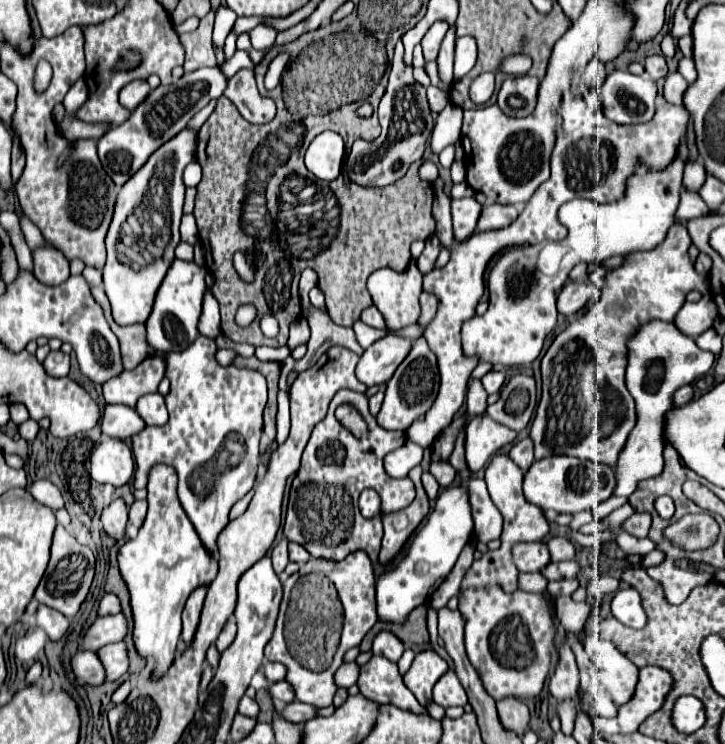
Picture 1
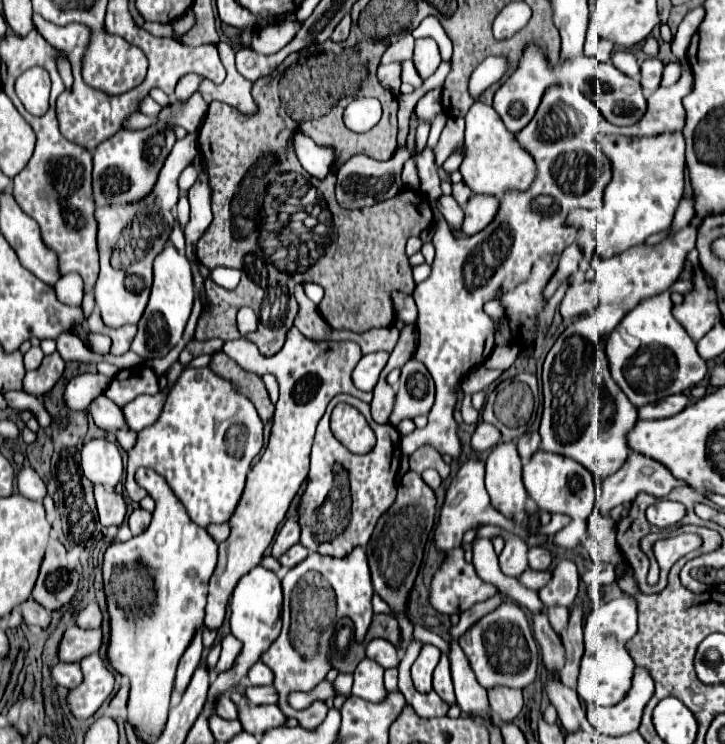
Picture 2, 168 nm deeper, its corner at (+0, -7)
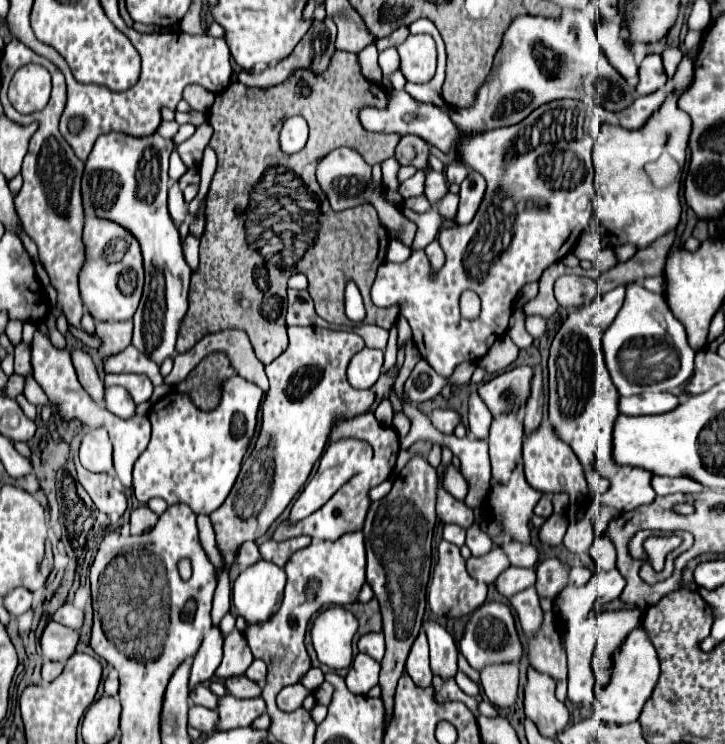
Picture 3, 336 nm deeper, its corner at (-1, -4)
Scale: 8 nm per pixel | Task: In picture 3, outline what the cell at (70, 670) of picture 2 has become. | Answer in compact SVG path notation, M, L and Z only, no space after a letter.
M45 662L43 664L43 682L51 682L51 680L55 680L61 672L63 672L63 668L65 668L65 664L63 662Z

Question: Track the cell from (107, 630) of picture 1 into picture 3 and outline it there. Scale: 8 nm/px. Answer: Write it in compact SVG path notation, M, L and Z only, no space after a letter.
M47 622L47 628L41 636L41 654L47 660L67 662L79 644L79 632L57 622Z

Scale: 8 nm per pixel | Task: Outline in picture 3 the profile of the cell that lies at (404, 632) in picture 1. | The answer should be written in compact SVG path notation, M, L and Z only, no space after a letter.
M373 598L367 604L349 604L345 606L355 614L359 620L359 634L369 634L369 632L381 632L381 610L379 602Z

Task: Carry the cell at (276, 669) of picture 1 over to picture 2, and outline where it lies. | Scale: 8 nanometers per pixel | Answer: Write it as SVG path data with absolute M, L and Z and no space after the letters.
M258 661L258 663L254 663L254 667L250 667L248 681L250 681L250 685L272 685L274 675L262 661Z

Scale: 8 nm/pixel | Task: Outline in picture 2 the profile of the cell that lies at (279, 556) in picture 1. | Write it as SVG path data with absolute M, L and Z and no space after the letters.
M296 513L278 531L274 545L272 545L272 555L278 559L282 553L286 553L292 545L298 543L298 537L300 537L300 523L298 523L298 513Z

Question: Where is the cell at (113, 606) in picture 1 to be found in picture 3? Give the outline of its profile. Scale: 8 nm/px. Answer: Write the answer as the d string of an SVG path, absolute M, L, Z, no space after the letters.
M63 604L63 606L55 612L55 616L53 616L55 622L61 622L61 624L65 624L65 626L69 626L69 628L77 628L77 630L81 630L83 618L85 618L85 612L79 610L79 608L75 608L73 604Z

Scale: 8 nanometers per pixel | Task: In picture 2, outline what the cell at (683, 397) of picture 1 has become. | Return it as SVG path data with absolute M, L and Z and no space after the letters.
M670 395L664 399L658 399L656 403L648 403L638 407L638 419L664 419L680 413L688 405L686 395Z

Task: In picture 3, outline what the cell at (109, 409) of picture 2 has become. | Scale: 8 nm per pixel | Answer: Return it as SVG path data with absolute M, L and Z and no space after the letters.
M75 350L71 356L73 356L73 366L75 366L75 370L77 370L79 382L81 382L81 386L85 388L85 392L87 392L93 400L103 402L103 400L105 400L105 386L103 386L101 378L97 376L97 370L95 370L95 364L93 364L91 356L85 354L83 350Z

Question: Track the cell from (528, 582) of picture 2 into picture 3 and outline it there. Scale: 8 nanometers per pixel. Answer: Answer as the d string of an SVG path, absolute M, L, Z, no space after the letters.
M511 566L511 568L507 568L507 572L503 572L503 576L499 576L495 580L495 586L497 586L499 594L511 598L513 594L521 592L523 588L531 588L535 584L535 580L537 580L535 570Z

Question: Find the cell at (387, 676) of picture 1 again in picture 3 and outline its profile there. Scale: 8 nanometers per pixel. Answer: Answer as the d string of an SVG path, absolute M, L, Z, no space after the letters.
M357 654L345 678L347 688L355 694L367 694L373 686L377 686L379 670L381 670L381 664L371 660L371 656Z

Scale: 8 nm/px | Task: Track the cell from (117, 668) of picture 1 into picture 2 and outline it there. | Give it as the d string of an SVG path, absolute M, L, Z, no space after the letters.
M98 653L82 659L80 667L84 679L78 687L68 691L66 703L76 719L86 719L92 717L98 711L98 707L106 701L106 697L112 693L114 675L98 657Z

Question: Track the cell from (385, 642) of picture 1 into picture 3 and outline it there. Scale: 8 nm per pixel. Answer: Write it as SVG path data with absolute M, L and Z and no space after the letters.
M373 632L365 634L359 638L357 646L359 646L359 652L369 654L377 662L381 662L385 656L385 636L383 634L373 634Z

